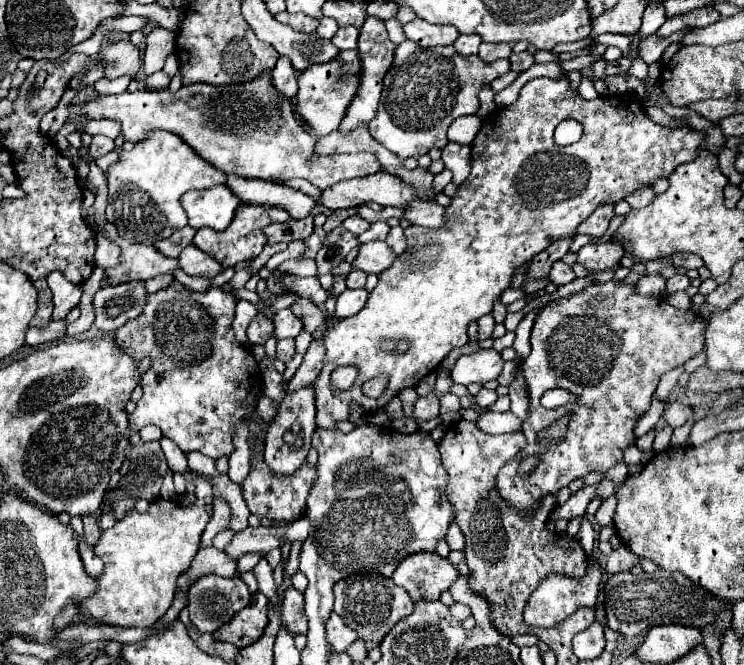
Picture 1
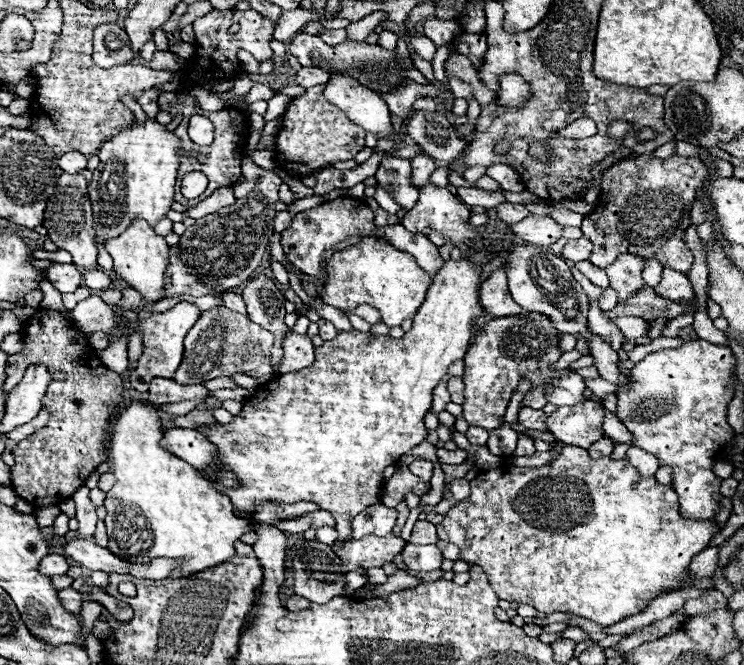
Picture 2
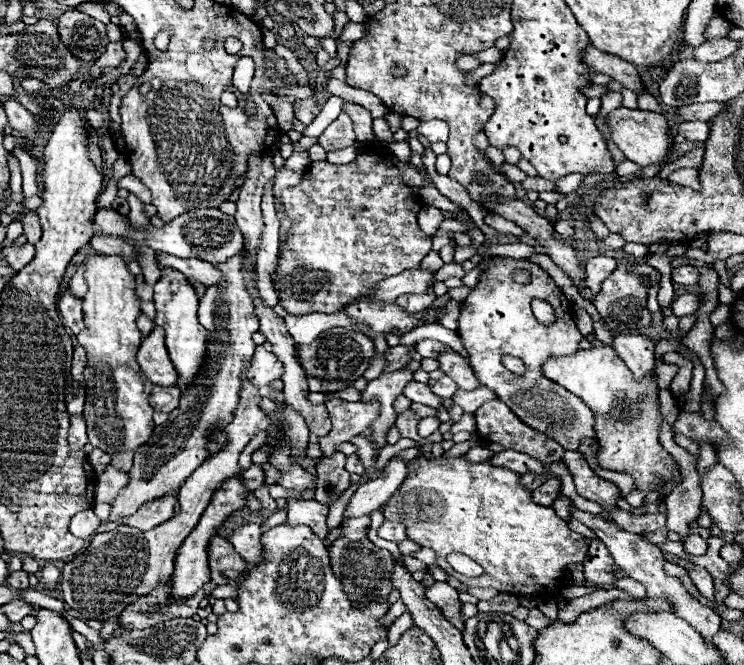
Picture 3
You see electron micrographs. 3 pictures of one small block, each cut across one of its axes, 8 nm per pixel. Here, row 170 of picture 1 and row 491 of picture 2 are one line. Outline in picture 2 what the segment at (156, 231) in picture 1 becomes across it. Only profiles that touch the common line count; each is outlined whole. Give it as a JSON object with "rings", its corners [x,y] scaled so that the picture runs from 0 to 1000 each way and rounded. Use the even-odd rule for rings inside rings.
{"rings":[[[177,598],[153,623],[145,653],[145,695],[151,698],[148,710],[156,716],[156,731],[151,731],[140,752],[148,830],[175,845],[199,845],[210,836],[247,836],[245,869],[250,869],[312,839],[317,833],[315,815],[331,800],[349,797],[347,785],[317,779],[309,749],[280,719],[215,671],[220,644],[210,611]]]}

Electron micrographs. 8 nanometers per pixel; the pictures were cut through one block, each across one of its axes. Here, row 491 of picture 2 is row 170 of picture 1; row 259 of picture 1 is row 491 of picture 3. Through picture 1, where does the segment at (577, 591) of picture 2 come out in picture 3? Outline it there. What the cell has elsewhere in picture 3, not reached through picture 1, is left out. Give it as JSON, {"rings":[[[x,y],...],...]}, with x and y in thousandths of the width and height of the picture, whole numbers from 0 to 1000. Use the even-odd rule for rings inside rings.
{"rings":[[[597,686],[551,692],[546,725],[522,752],[516,779],[540,785],[548,809],[567,824],[581,824],[589,833],[589,851],[626,881],[659,881],[683,893],[747,893],[761,854],[785,845],[790,833],[790,818],[782,803],[769,800],[763,785],[750,779],[742,761],[720,758],[715,737],[699,728],[696,713],[667,704],[659,695],[637,698]],[[608,830],[632,836],[651,854],[651,863],[626,869],[608,857],[599,842]]]}

